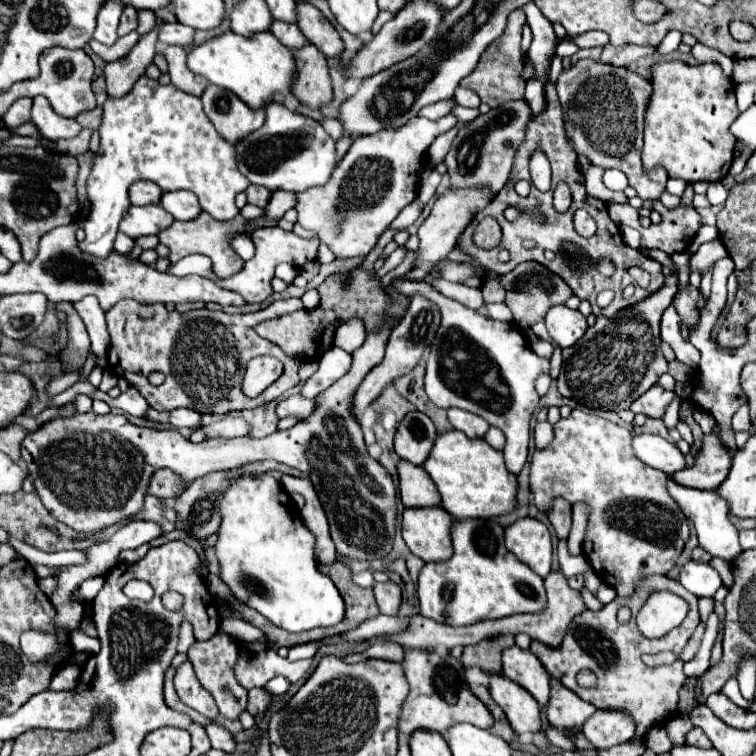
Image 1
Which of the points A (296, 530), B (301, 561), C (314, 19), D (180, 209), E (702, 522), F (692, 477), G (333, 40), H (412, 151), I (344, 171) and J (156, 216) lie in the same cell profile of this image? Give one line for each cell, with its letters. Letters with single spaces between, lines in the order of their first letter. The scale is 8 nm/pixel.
A B
C G
D
E
F
H I
J

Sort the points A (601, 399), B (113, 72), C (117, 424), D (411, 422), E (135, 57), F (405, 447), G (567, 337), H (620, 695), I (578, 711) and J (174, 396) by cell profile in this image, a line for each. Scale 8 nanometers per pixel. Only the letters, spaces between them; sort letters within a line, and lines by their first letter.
A
B E
C
D F
G
H
I
J

